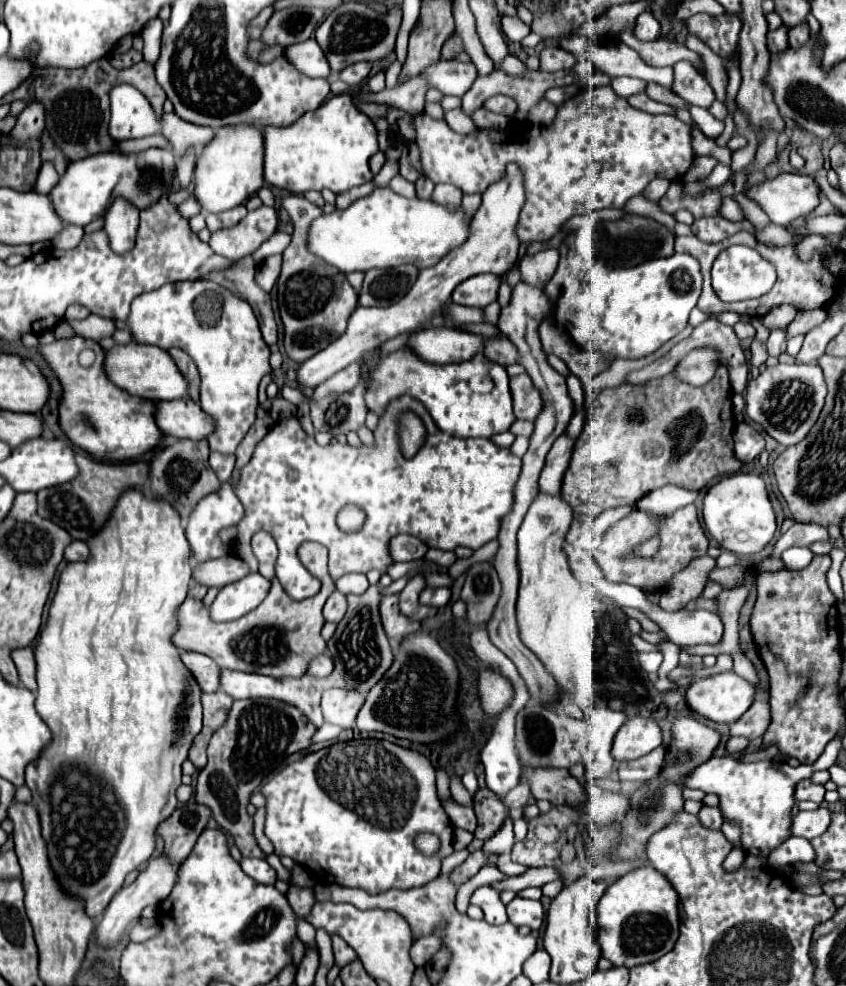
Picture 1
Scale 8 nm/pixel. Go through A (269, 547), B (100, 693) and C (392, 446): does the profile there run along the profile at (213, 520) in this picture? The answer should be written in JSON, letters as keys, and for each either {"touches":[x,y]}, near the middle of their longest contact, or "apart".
{"A":"apart","B":{"touches":[187,541]},"C":{"touches":[240,502]}}

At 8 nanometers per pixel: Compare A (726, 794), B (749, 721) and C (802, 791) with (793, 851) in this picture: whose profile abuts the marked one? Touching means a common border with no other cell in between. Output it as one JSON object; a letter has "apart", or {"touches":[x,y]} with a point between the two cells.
{"A":{"touches":[779,845]},"B":"apart","C":"apart"}

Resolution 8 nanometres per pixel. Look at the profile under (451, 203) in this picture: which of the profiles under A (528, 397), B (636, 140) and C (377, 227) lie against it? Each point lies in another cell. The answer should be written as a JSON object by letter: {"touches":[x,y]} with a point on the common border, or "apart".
{"A":"apart","B":{"touches":[452,185]},"C":{"touches":[444,206]}}

